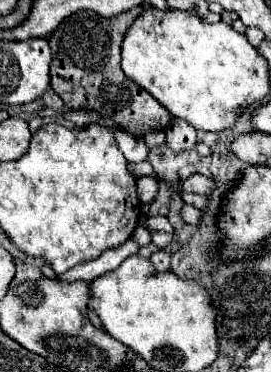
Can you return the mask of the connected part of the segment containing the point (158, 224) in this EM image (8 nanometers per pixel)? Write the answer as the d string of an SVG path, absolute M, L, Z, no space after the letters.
M146 217L144 219L144 227L150 231L164 231L164 233L174 233L172 223L168 221L168 217Z

